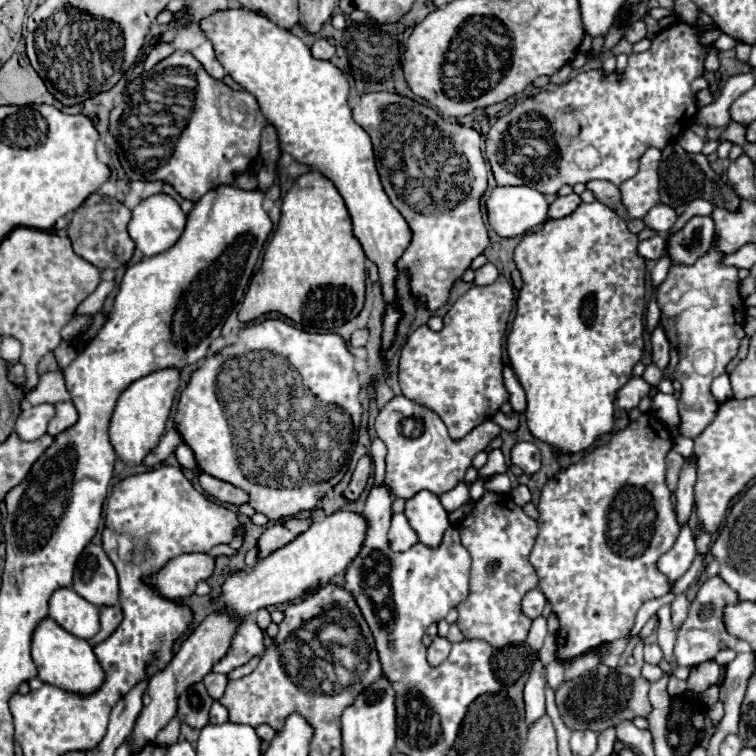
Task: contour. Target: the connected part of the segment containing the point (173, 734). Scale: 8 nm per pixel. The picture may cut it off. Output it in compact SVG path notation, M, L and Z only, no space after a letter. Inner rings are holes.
M172 718L172 720L168 722L168 726L158 732L156 744L168 748L168 746L172 746L172 744L178 742L178 734L180 734L180 720L178 720L178 718Z

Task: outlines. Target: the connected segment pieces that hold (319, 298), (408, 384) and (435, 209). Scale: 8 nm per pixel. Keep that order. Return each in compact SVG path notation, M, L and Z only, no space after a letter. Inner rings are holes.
M310 170L302 174L290 192L282 198L282 218L278 222L272 240L268 242L262 258L260 270L254 274L248 292L244 296L244 304L238 312L242 322L250 322L260 318L260 314L278 312L300 324L310 332L334 332L344 322L358 316L364 304L364 282L366 282L366 254L362 252L362 244L352 234L350 214L346 204L336 190L336 186L320 172Z
M498 276L490 286L472 286L448 310L440 332L420 326L402 348L398 366L402 394L436 412L452 440L460 440L472 432L482 420L492 418L500 406L508 402L502 374L502 340L512 302L514 290L504 276Z
M390 92L362 94L360 102L352 108L352 116L372 138L376 168L384 190L412 228L412 242L398 260L398 268L410 270L412 292L418 298L426 296L428 308L438 310L448 302L452 284L462 278L464 270L470 268L470 262L490 244L488 230L480 216L480 196L486 192L488 180L488 170L480 152L480 134L474 128L450 124L436 110Z

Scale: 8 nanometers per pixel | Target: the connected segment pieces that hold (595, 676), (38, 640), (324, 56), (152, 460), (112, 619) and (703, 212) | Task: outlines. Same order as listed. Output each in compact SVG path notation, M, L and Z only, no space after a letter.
M636 662L634 666L624 664L618 668L606 668L604 664L600 664L594 670L588 670L582 676L558 686L556 702L560 708L562 720L570 730L598 732L608 726L618 726L618 722L622 720L632 720L634 716L648 716L650 712L648 688L650 688L650 682L642 678L640 662Z
M44 618L38 622L38 626L34 628L34 634L32 634L30 648L32 648L32 660L38 668L38 678L42 682L48 682L62 690L78 692L78 694L92 694L104 682L104 672L92 652L92 646L86 640L76 638L74 634L66 632L52 618Z
M318 38L318 40L312 44L310 52L312 52L312 56L318 58L318 60L330 60L330 58L334 56L336 48L334 48L332 44L328 44L324 38Z
M172 428L172 430L168 430L164 436L162 436L162 440L158 442L158 446L146 456L146 460L144 460L144 466L148 466L148 468L154 468L154 466L160 466L170 454L174 454L176 452L176 448L178 448L178 444L182 444L182 438L180 438L180 434Z
M116 604L116 606L102 606L100 608L100 622L102 622L102 628L100 628L100 632L90 640L90 644L92 646L96 646L96 644L100 644L100 642L104 642L118 626L120 626L120 622L122 622L122 608Z
M698 198L692 201L687 207L686 212L682 212L682 216L676 220L676 224L674 224L674 228L670 228L670 232L668 232L668 238L676 232L676 228L682 228L690 218L694 218L694 216L710 216L712 214L712 210L714 210L714 205L707 200L702 198Z

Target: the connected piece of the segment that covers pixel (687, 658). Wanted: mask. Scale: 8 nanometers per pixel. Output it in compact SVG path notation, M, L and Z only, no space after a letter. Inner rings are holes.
M718 576L706 580L694 602L690 604L690 612L688 612L688 618L682 622L680 630L678 630L678 638L676 638L676 646L674 646L674 658L678 662L678 666L686 666L686 668L694 668L706 660L712 660L720 650L726 650L726 648L732 648L736 652L748 652L750 646L748 642L744 640L738 640L736 636L728 634L726 626L724 626L724 618L722 618L722 610L724 606L728 604L736 604L740 602L736 592Z

